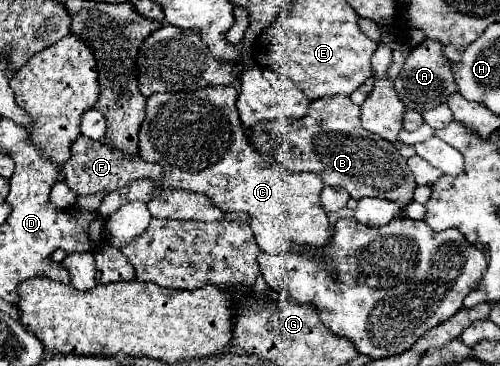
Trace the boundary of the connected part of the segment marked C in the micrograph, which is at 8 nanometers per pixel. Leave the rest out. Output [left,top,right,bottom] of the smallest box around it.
[139,86,331,254]

